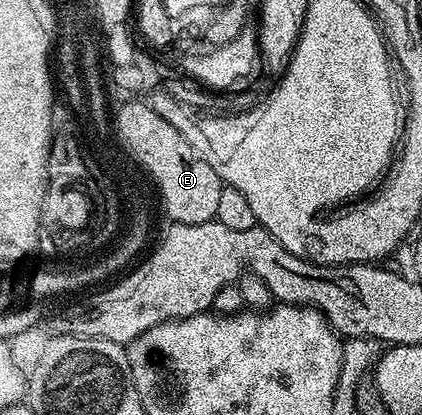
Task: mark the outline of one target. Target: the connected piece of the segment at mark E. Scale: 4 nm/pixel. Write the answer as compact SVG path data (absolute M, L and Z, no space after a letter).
M130 98L127 104L116 108L116 131L123 149L134 155L134 160L154 179L162 204L169 219L175 224L207 224L214 219L220 202L222 180L197 150L189 144L149 102L142 98Z

